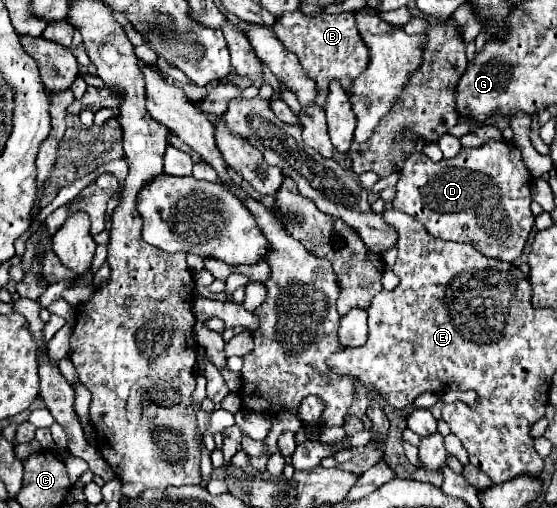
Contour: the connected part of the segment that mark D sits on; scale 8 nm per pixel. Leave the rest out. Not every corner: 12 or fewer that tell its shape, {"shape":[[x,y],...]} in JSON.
{"shape":[[507,142],[431,162],[411,150],[393,208],[515,262],[531,174]]}

